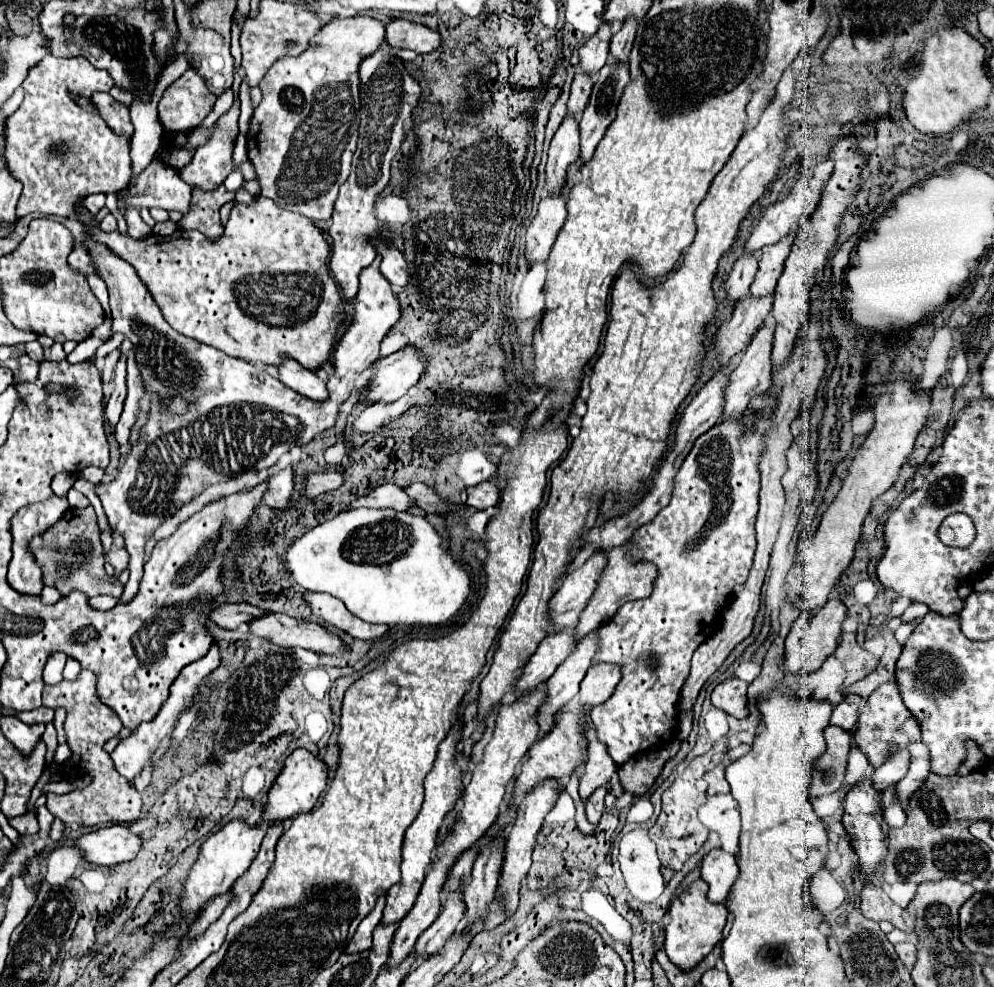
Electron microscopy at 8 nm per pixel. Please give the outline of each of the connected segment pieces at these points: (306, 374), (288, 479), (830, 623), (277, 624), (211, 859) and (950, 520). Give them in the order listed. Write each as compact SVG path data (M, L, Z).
M285 358L279 366L279 380L313 402L325 402L329 398L325 380L321 380L315 372L305 370L291 358Z
M285 468L273 472L269 476L269 494L263 496L263 504L267 504L273 512L283 512L289 506L293 492L293 470Z
M831 598L823 608L817 610L817 614L811 618L805 636L799 634L799 626L793 626L787 640L785 640L785 672L791 674L809 674L821 668L821 664L831 656L839 644L841 636L841 624L847 614L847 606L839 598Z
M265 614L255 618L249 624L249 632L285 648L299 646L319 654L339 654L347 650L347 644L335 632L287 614Z
M231 820L203 842L199 858L189 872L189 878L185 882L185 890L181 896L181 908L183 908L181 922L185 922L189 916L195 916L211 898L227 892L235 884L235 880L243 876L243 872L255 860L255 854L259 852L259 844L263 836L265 836L263 824L249 826L245 820Z
M963 513L945 518L939 528L939 538L947 546L967 548L975 539L976 529L972 520Z

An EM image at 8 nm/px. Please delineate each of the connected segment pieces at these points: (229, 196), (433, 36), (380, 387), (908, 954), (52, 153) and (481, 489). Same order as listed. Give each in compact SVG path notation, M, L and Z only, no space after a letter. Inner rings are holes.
M219 186L215 190L193 190L193 204L191 214L183 216L177 227L183 230L198 230L209 238L219 238L223 234L223 226L219 224L219 208L225 202L233 202L235 192Z
M391 20L385 30L385 40L393 48L409 48L417 54L429 54L443 44L443 36L437 30L409 20Z
M407 346L383 360L379 360L371 376L365 400L395 402L415 386L427 368L427 356L417 346Z
M901 942L901 944L895 944L895 950L897 950L897 954L899 954L899 958L903 960L903 964L907 966L907 968L911 968L913 964L915 964L915 946L911 944L911 942Z
M47 54L29 70L23 82L25 100L5 124L5 160L13 176L23 182L23 192L17 202L19 218L29 212L69 218L75 216L75 202L79 198L99 192L119 192L129 184L129 140L113 134L99 114L85 112L69 96L71 92L89 98L97 90L109 92L113 84L111 74L107 70L97 70L85 56L57 58Z
M481 482L477 486L467 488L467 506L477 510L487 510L499 504L499 488L493 482Z

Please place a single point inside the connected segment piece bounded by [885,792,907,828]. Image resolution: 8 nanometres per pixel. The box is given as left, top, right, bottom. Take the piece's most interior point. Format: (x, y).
(896, 817)

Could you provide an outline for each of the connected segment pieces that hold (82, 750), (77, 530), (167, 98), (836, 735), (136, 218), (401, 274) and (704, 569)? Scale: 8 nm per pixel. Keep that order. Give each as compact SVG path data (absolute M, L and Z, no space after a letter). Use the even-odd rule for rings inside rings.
M81 672L79 678L73 682L63 680L57 686L45 686L43 704L51 706L51 708L63 706L67 710L67 720L65 720L63 710L55 712L55 726L59 726L57 728L58 743L65 743L65 734L67 734L67 744L71 748L71 758L63 764L59 778L69 780L69 782L79 782L85 776L91 778L91 782L81 790L71 790L61 796L51 794L51 792L45 794L47 810L55 816L50 830L51 840L59 842L63 838L65 824L71 824L71 822L77 822L81 826L95 826L95 824L129 824L129 822L137 820L141 814L141 796L135 788L129 786L129 782L125 778L121 778L117 774L117 770L111 762L111 754L105 752L105 748L103 748L109 738L119 734L123 724L109 706L99 702L95 674ZM63 722L65 722L65 732L63 732Z
M93 506L75 510L69 508L63 518L49 528L45 534L37 536L31 542L33 556L45 570L45 584L55 586L61 596L67 596L71 590L81 590L87 596L99 596L99 594L109 594L119 598L123 590L117 590L113 586L111 576L103 568L103 548L99 544L99 526L97 526L97 516Z
M195 70L175 80L159 102L159 120L165 130L191 130L213 110L217 96L209 92L207 82Z
M827 726L825 740L827 740L827 750L815 762L813 782L809 786L811 798L837 792L843 786L847 754L853 744L853 736L851 736L851 732L845 732L837 726Z
M135 207L128 208L126 223L128 227L128 234L133 238L142 239L152 233L152 228L142 220L139 210Z
M379 238L373 240L373 244L379 248L383 260L381 260L381 274L399 288L409 286L409 270L407 270L407 260L405 256L397 250L397 248L387 248L383 242L379 242Z
M771 390L751 398L747 404L747 412L755 414L755 432L751 434L743 430L745 418L739 416L735 422L721 420L707 430L703 438L697 438L675 476L671 502L649 524L643 524L631 536L631 542L635 544L629 552L631 558L649 560L657 566L653 592L649 598L623 604L617 614L599 628L601 650L593 658L593 662L615 662L623 668L623 678L611 698L595 706L591 712L597 740L607 746L607 752L617 766L659 742L671 740L677 734L677 698L681 684L689 676L691 656L697 646L717 630L721 610L733 588L747 580L747 570L751 570L751 558L757 546L755 518L759 510L759 456L763 456L767 432L775 426L769 416L775 400L777 392ZM651 654L655 654L657 666L651 666Z

